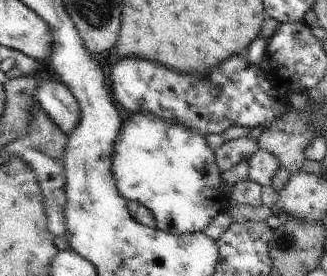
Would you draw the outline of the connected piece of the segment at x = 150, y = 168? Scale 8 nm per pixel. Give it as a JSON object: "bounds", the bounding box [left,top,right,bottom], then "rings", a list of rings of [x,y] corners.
{"bounds":[111,113,228,235],"rings":[[[133,113],[127,121],[123,121],[113,147],[111,171],[115,177],[115,187],[127,202],[137,201],[153,213],[157,230],[172,235],[200,233],[219,213],[227,210],[228,197],[223,190],[221,172],[205,137],[197,129],[187,129],[181,123],[169,125],[153,113]]]}

